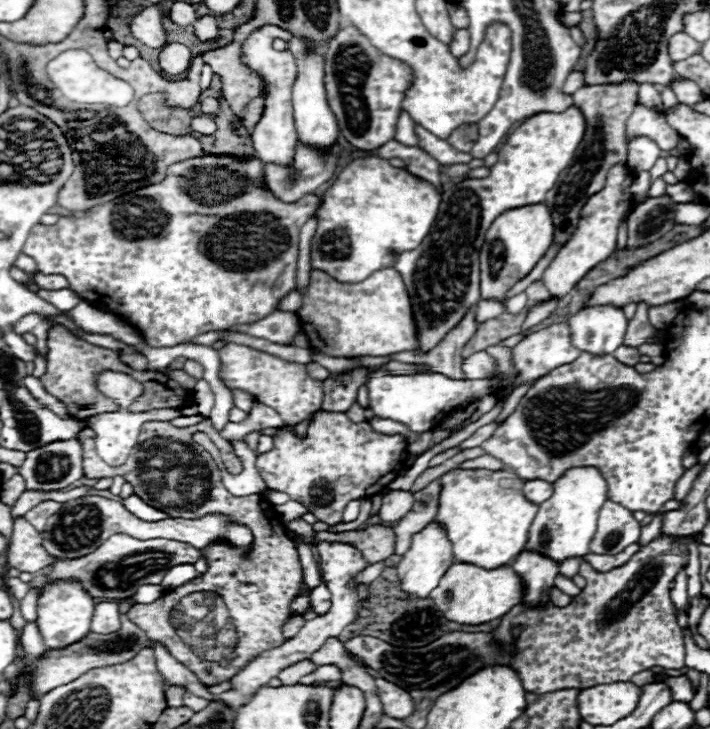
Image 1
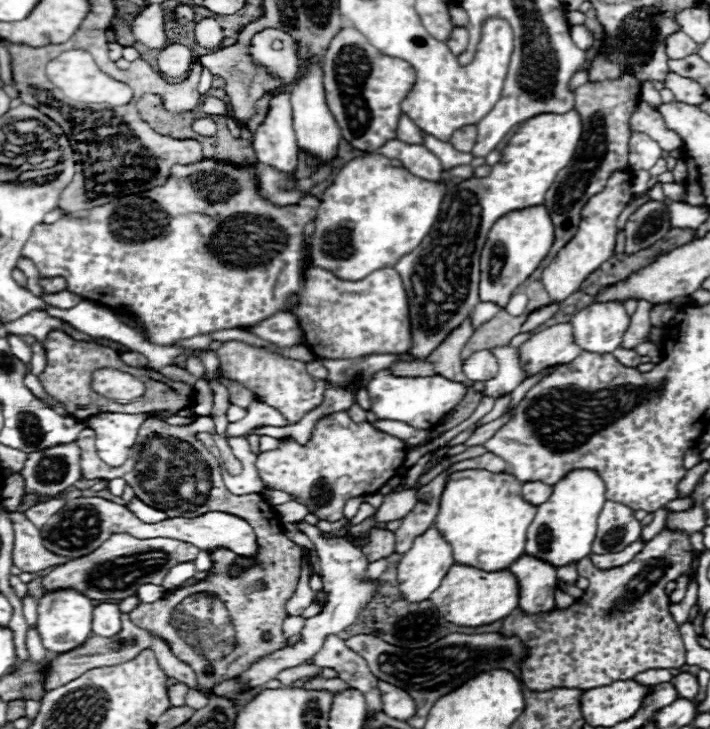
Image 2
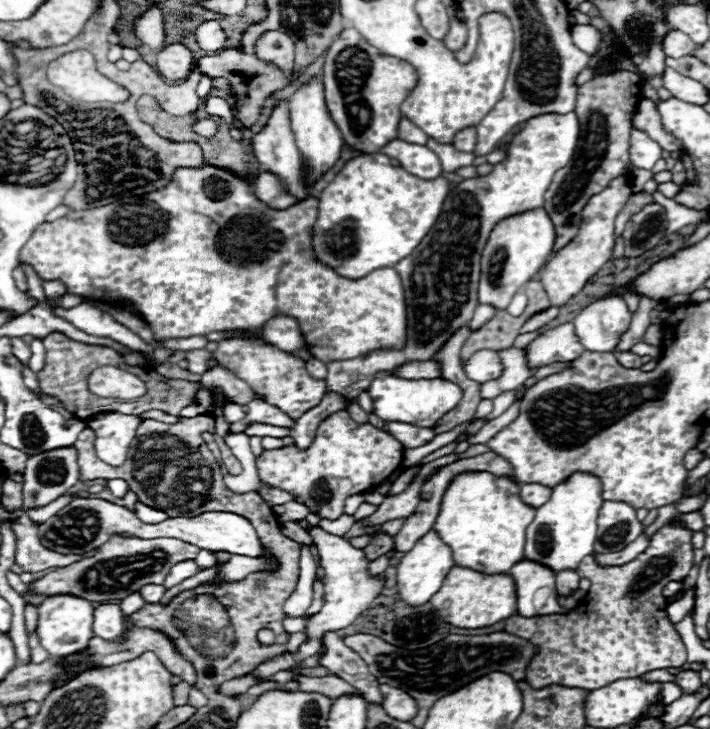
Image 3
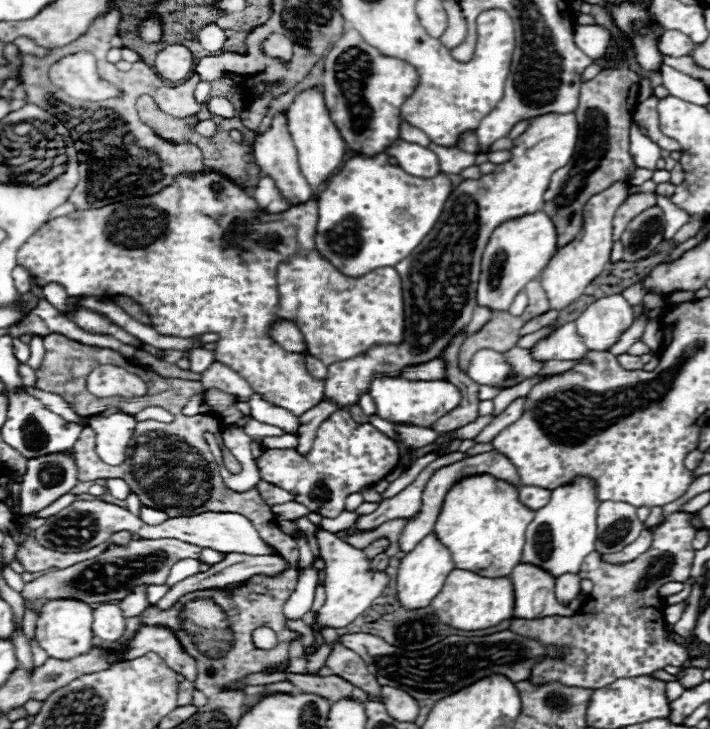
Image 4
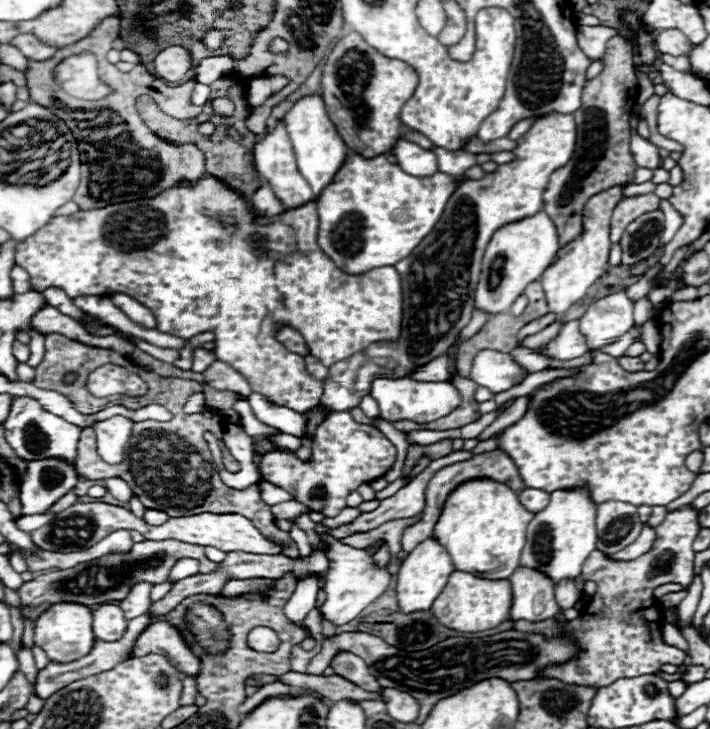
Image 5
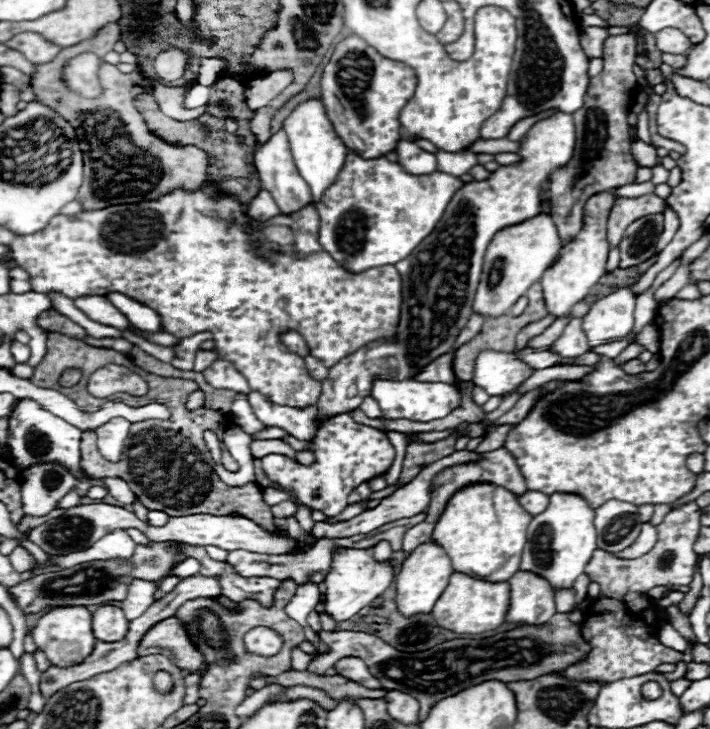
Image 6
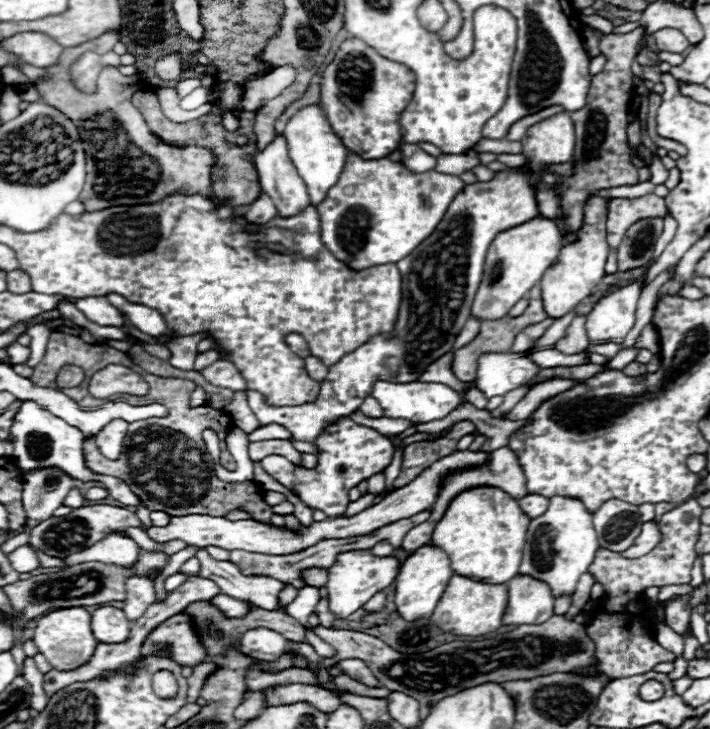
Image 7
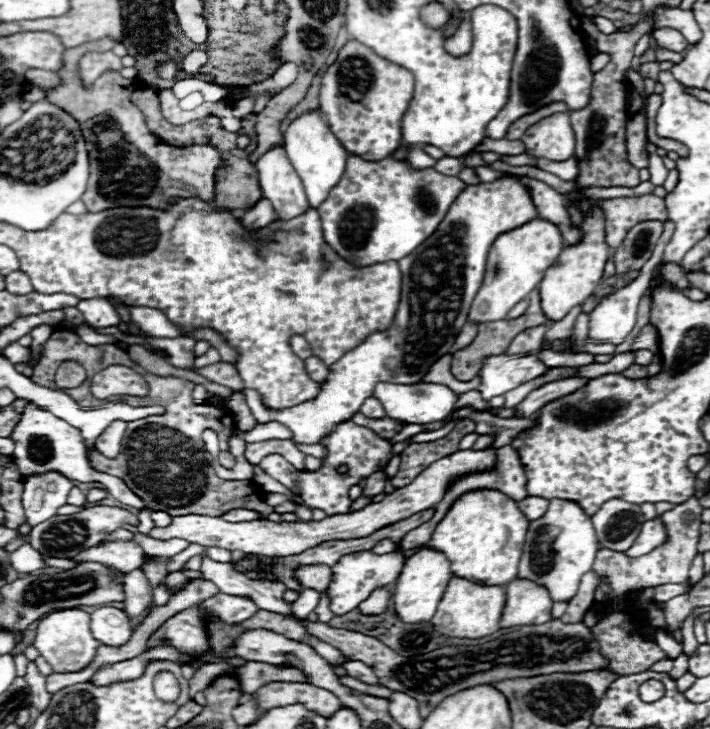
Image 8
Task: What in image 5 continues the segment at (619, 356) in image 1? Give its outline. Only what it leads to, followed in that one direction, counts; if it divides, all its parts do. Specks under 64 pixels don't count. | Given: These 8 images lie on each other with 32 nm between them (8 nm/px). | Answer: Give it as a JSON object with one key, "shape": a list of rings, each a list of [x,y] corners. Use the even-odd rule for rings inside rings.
{"shape":[[[620,358],[618,362],[626,372],[642,372],[644,370],[644,362],[640,358]]]}

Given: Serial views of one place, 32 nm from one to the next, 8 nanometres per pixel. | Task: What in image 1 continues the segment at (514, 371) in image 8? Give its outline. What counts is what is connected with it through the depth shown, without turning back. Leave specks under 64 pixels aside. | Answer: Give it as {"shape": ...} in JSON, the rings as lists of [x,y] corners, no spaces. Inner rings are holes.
{"shape":[[[484,350],[484,352],[476,352],[470,358],[466,358],[462,362],[462,370],[466,374],[468,380],[484,380],[484,378],[492,378],[496,372],[496,360]]]}

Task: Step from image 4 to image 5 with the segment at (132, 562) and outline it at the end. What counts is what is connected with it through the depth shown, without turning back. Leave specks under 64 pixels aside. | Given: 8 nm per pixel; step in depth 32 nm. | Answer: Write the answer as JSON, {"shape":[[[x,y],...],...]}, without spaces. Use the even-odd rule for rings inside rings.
{"shape":[[[146,540],[146,542],[136,542],[132,546],[132,552],[126,556],[116,554],[116,556],[106,556],[106,558],[78,564],[74,568],[54,570],[30,582],[24,582],[16,592],[20,596],[20,606],[28,610],[36,610],[38,606],[60,604],[60,602],[92,606],[92,604],[104,604],[110,600],[124,600],[128,596],[128,588],[134,582],[152,582],[152,584],[164,582],[174,562],[180,558],[196,558],[200,562],[208,562],[204,548],[200,546],[184,544],[178,540],[158,540],[158,542]]]}

